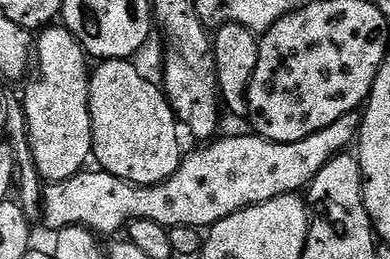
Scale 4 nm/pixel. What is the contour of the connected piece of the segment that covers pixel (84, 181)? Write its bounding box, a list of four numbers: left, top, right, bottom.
[42,112,361,235]

